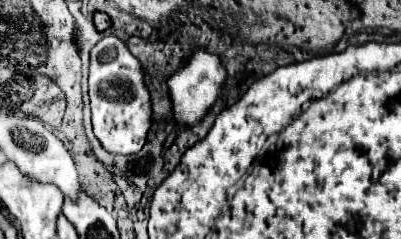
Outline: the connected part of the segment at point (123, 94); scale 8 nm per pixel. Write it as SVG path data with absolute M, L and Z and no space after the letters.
M114 34L102 38L90 52L90 106L94 134L112 154L136 154L152 128L152 98L144 82L144 68L128 46Z

